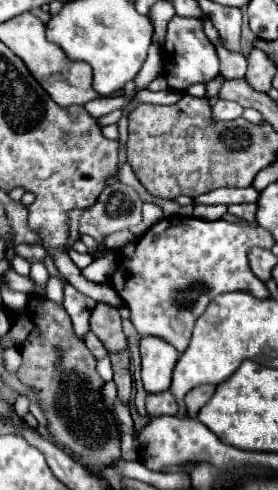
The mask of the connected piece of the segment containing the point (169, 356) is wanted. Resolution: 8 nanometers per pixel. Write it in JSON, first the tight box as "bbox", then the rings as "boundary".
{"bbox":[142,337,178,393],"boundary":[[[142,337],[142,381],[148,393],[164,393],[170,389],[172,369],[178,361],[178,351],[160,337]]]}

